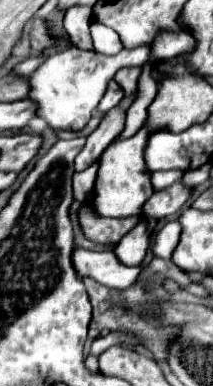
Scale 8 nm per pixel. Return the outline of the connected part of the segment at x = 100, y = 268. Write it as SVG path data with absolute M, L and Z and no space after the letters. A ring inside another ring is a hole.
M74 247L74 269L78 277L90 277L110 289L128 289L138 281L140 267L124 267L114 251L88 251Z

